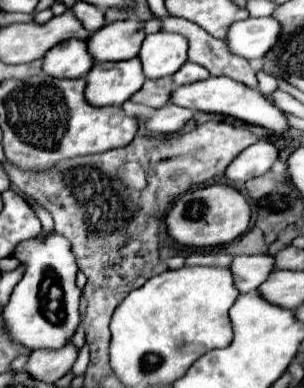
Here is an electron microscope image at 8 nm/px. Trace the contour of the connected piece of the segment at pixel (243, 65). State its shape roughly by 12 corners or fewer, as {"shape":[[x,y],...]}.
{"shape":[[167,17],[163,31],[189,39],[189,61],[211,75],[227,75],[253,89],[255,71],[247,59],[229,53],[187,19]]}

